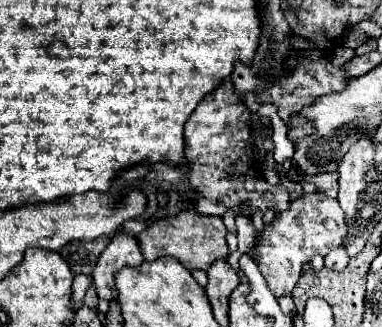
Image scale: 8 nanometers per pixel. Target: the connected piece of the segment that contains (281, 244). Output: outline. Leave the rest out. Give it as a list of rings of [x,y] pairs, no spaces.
[[[317,190],[313,194],[303,194],[291,200],[291,208],[287,208],[283,216],[275,216],[271,224],[265,224],[255,246],[257,266],[269,290],[275,294],[275,298],[291,296],[301,276],[301,266],[309,262],[315,254],[327,256],[333,248],[341,246],[345,234],[347,228],[343,220],[343,210],[339,208],[337,200],[329,198],[323,190]]]

